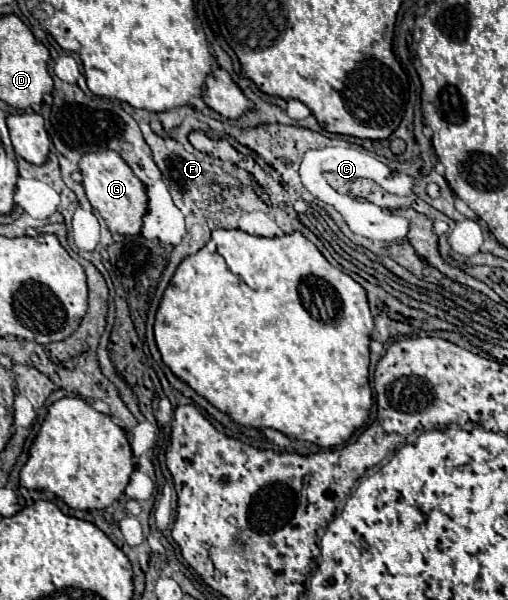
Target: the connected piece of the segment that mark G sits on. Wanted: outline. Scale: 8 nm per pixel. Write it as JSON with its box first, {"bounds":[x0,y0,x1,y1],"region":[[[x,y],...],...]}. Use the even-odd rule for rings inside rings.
{"bounds":[80,150,148,236],"region":[[[106,150],[106,152],[94,152],[82,156],[80,172],[82,172],[82,186],[86,196],[90,204],[104,218],[110,232],[124,236],[138,234],[142,226],[142,216],[146,214],[148,208],[148,196],[146,196],[146,186],[134,176],[128,164],[116,152]]]}

